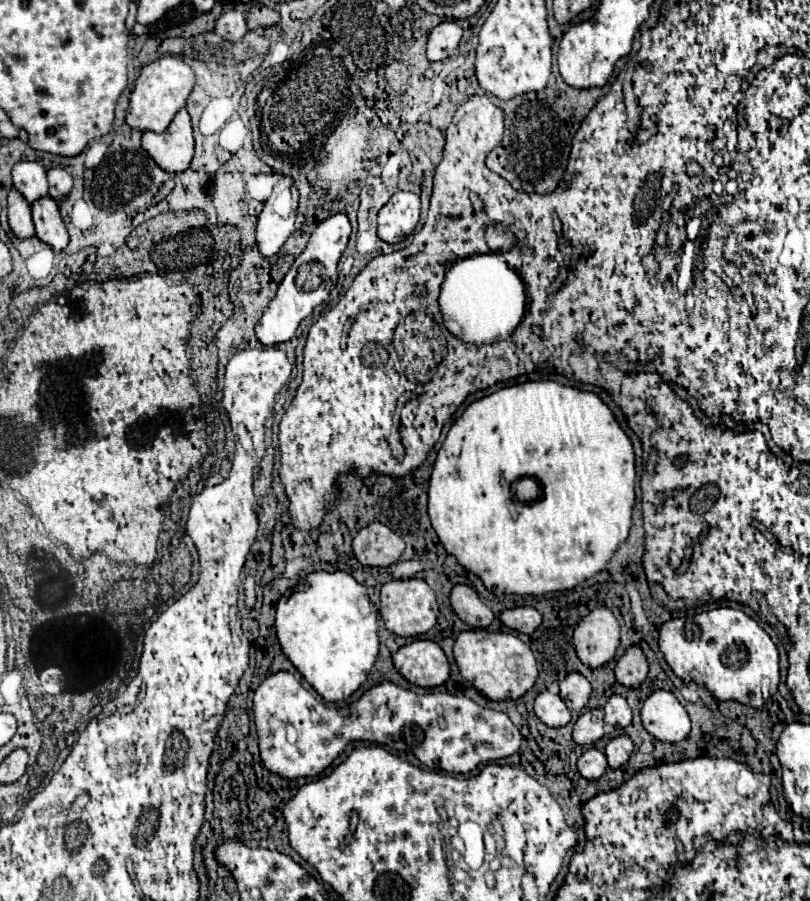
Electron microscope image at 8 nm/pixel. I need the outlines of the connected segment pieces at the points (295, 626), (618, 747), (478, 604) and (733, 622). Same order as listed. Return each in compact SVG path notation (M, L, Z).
M314 572L290 596L282 596L276 604L276 634L282 652L326 702L344 702L366 682L380 648L376 622L378 610L370 604L366 588L348 572Z
M618 736L618 738L612 738L608 744L606 744L606 758L608 758L608 766L610 768L620 768L628 762L630 754L632 754L632 740L628 736Z
M464 584L454 586L450 594L450 602L458 618L472 628L488 628L494 620L492 610L478 598L478 594L470 586Z
M716 608L692 618L674 618L662 624L658 644L682 682L704 686L718 702L734 700L760 708L778 690L778 650L770 636L742 610Z

